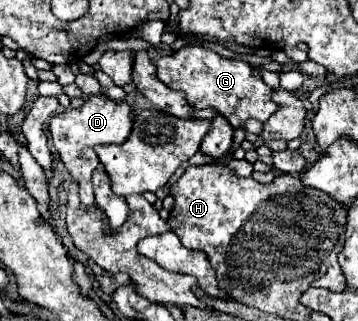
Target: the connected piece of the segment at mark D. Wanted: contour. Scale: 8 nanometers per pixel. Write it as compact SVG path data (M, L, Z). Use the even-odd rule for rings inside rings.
M95 94L85 98L83 106L77 110L65 110L63 114L57 114L51 118L49 132L53 136L53 146L57 148L65 168L71 172L71 176L79 182L79 196L85 206L93 204L93 184L91 174L99 166L95 146L99 144L113 144L113 142L125 142L129 138L129 132L133 130L133 108L127 102L111 100L103 94Z

